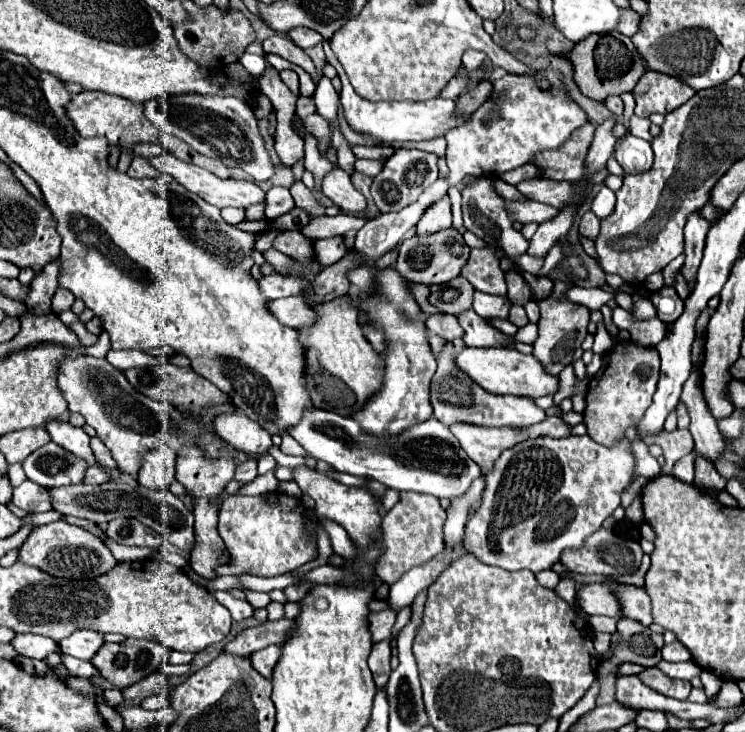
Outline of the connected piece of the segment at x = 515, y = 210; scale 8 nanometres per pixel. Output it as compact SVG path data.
M506 201L506 209L508 213L520 221L520 223L538 223L542 225L544 221L550 221L552 217L556 217L556 213L560 213L556 207L544 205L544 203L536 203L536 201Z

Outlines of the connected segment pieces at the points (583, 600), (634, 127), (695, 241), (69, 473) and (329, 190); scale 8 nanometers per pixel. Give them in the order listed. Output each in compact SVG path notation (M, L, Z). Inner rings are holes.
M584 585L578 589L580 609L588 615L606 615L620 619L624 617L620 609L620 599L608 589L608 585Z
M636 115L630 117L630 133L632 133L634 137L652 141L652 135L650 135L648 127L650 127L650 121L648 121L648 119L640 119L640 117L636 117Z
M692 213L688 217L688 223L686 223L686 229L684 229L684 241L686 241L686 251L684 251L684 265L680 269L682 277L686 279L686 285L688 285L688 291L692 293L694 285L696 285L696 271L698 271L698 265L700 265L700 259L702 259L702 249L704 249L704 241L706 241L706 233L710 229L710 221L706 221L704 217L696 213Z
M54 441L36 449L24 459L24 471L30 481L36 481L42 487L66 487L78 485L84 481L84 473L90 465L84 465L80 457L72 457L64 447Z
M332 169L324 181L322 181L322 191L324 195L342 211L346 213L362 213L366 209L366 199L362 193L358 193L348 177L346 171L342 169Z

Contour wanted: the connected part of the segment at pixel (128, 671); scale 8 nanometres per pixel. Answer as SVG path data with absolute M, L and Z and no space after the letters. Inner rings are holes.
M126 639L122 643L104 643L96 651L92 663L102 677L116 687L130 687L146 675L158 671L168 649L156 641Z

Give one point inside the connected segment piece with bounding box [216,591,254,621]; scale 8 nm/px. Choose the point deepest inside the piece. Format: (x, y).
(238, 609)

